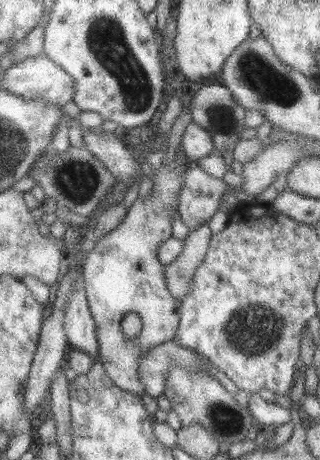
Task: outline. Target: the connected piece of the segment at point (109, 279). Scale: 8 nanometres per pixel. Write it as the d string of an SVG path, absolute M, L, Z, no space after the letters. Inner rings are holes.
M181 151L176 152L174 159L173 170L169 170L162 164L158 170L154 171L156 179L153 184L152 196L145 202L137 198L125 213L120 225L112 233L105 235L98 241L94 251L88 253L84 259L84 267L82 267L87 303L96 327L98 354L100 354L101 363L105 365L105 373L122 391L138 396L146 394L142 383L140 383L140 377L138 377L138 360L150 351L150 348L175 340L179 326L180 315L177 311L177 301L166 285L165 265L160 263L158 259L159 247L164 241L172 238L171 213L177 210L178 203L175 202L175 197L178 198L179 189L183 182L183 169L186 169L189 163ZM128 313L135 313L142 321L140 335L132 338L125 337L121 327L121 322Z

